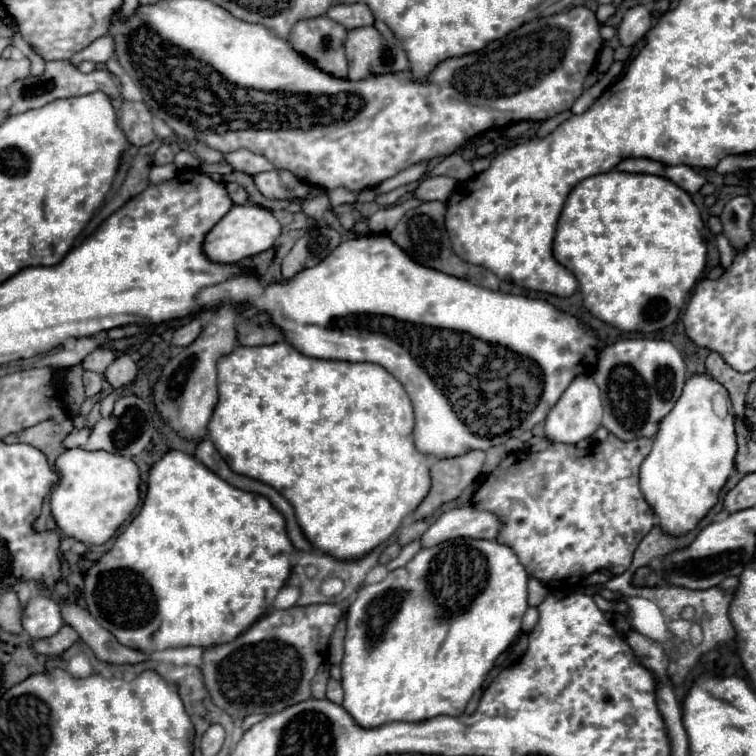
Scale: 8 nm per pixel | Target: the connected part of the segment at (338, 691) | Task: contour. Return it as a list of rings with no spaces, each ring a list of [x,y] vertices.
[[[330,677],[328,679],[328,687],[326,687],[326,699],[330,699],[332,703],[340,703],[342,697],[344,697],[344,691],[342,691],[340,681],[336,681],[336,679]]]

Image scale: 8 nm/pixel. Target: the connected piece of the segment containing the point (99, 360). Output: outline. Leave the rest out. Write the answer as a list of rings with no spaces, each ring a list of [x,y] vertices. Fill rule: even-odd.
[[[96,347],[92,353],[88,353],[88,357],[82,361],[84,369],[90,369],[90,371],[96,371],[96,373],[104,373],[106,367],[110,365],[110,361],[114,361],[116,353],[108,347]]]

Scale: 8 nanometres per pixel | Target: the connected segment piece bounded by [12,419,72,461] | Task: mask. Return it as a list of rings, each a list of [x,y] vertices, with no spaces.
[[[64,419],[62,423],[56,421],[42,421],[30,429],[24,429],[20,433],[16,433],[16,437],[12,441],[16,443],[28,443],[36,449],[40,449],[48,461],[54,461],[54,457],[58,457],[58,453],[64,451],[62,447],[62,439],[70,433],[72,423],[70,419]]]

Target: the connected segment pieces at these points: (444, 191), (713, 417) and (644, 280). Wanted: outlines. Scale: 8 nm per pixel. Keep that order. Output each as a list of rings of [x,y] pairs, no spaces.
[[[430,177],[430,179],[426,179],[426,181],[414,191],[414,195],[416,195],[418,199],[422,199],[422,201],[434,201],[434,199],[446,201],[446,199],[450,197],[452,189],[454,189],[454,181],[452,181],[450,177]]]
[[[706,373],[686,377],[680,399],[660,421],[654,447],[640,465],[640,489],[666,533],[688,533],[712,509],[734,469],[736,449],[734,413],[726,389]]]
[[[610,171],[610,173],[588,177],[572,189],[572,193],[568,195],[568,199],[564,203],[562,215],[558,219],[558,231],[554,237],[552,253],[554,253],[554,259],[560,265],[564,265],[568,271],[572,271],[574,277],[578,279],[584,307],[594,317],[598,317],[600,321],[604,321],[620,331],[640,331],[640,333],[656,333],[676,321],[676,317],[680,315],[680,309],[684,307],[694,283],[698,281],[698,277],[702,275],[704,265],[706,265],[706,243],[702,239],[702,217],[700,217],[698,207],[690,199],[690,195],[658,175],[632,175],[632,173],[620,173],[620,171]]]

